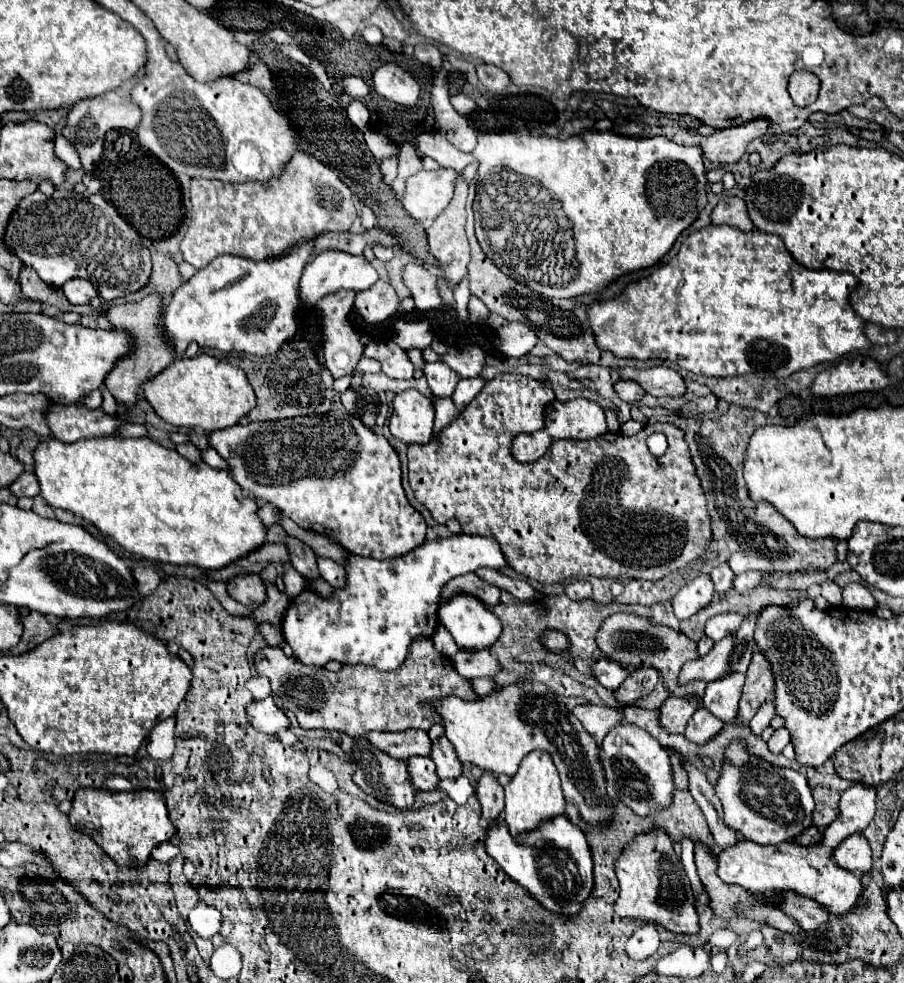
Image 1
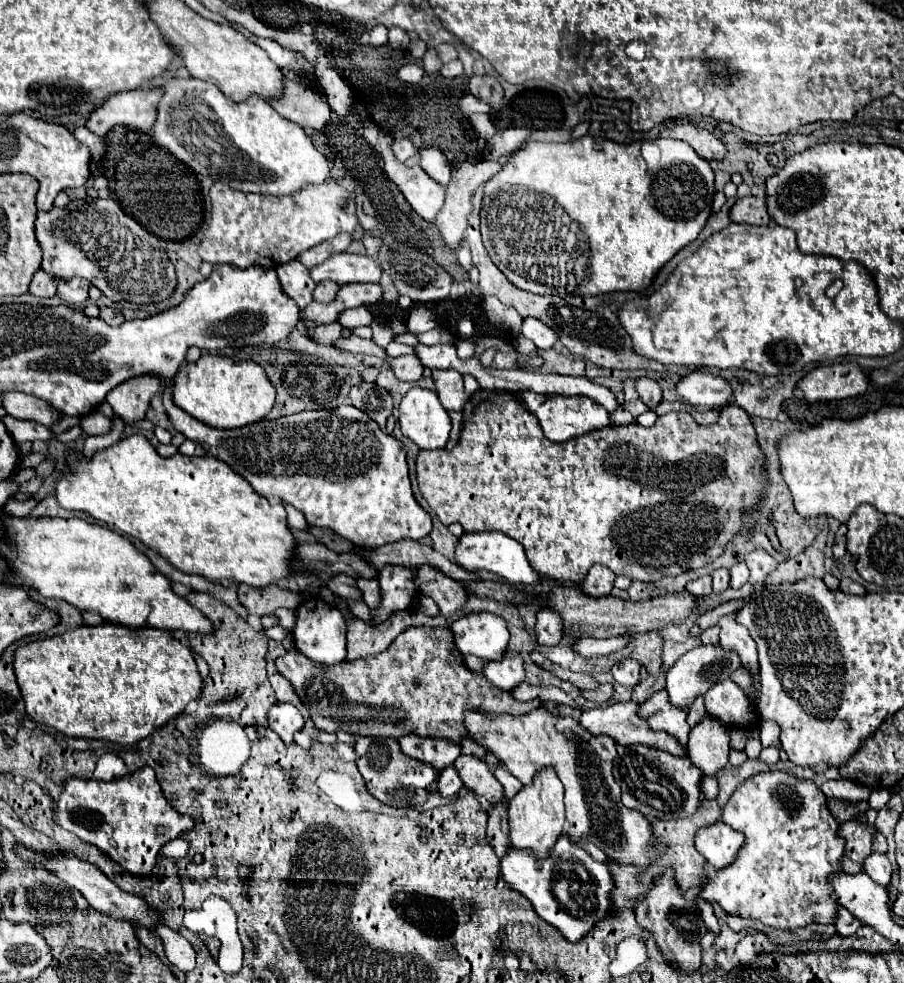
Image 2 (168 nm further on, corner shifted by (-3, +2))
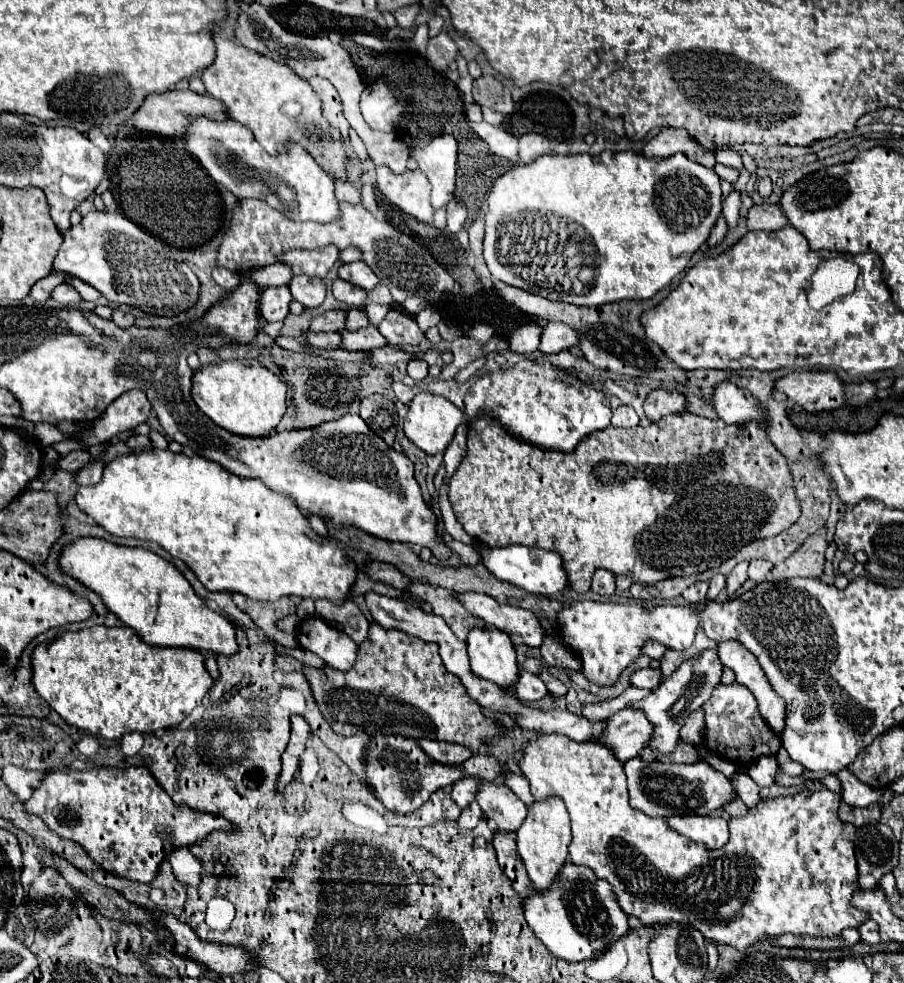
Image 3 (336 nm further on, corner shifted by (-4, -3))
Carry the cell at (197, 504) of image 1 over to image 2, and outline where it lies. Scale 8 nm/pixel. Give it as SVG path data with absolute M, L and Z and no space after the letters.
M144 435L126 437L96 453L90 461L76 453L68 455L68 471L58 481L56 499L64 509L84 511L96 521L114 525L122 533L140 539L146 547L156 549L180 571L200 575L212 583L234 581L252 587L268 587L280 579L302 573L294 565L298 543L288 527L282 503L270 503L258 495L244 477L216 457L186 457L176 453L164 459Z

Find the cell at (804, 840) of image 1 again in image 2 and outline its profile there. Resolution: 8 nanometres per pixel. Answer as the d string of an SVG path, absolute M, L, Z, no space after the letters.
M852 820L840 824L838 834L846 839L846 851L842 859L842 867L846 873L860 873L864 871L864 857L872 855L872 843L874 834L877 833L875 826L870 827L866 822Z

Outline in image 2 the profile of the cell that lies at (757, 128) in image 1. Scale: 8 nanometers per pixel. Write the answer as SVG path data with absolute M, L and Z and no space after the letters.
M672 125L672 127L666 127L660 135L686 141L706 161L724 159L724 155L726 155L726 147L718 137L714 137L706 129L700 129L694 125Z

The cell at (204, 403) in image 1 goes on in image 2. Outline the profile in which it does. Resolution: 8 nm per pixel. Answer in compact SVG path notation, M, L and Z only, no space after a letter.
M202 355L196 363L184 363L180 367L172 383L172 395L178 407L192 417L200 417L202 423L234 429L264 419L274 407L276 389L266 371L252 359L236 361L220 355Z

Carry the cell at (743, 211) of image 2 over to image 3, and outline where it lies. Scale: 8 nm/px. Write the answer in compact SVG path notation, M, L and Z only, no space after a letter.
M755 204L747 214L747 230L773 232L787 226L787 218L777 204Z

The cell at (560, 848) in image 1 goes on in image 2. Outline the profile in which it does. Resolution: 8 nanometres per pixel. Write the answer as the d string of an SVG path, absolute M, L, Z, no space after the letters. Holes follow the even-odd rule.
M562 835L552 849L550 857L540 861L534 859L532 853L510 849L506 857L500 859L502 863L502 875L510 889L522 893L534 907L536 915L544 919L548 925L556 927L560 935L566 937L570 943L582 941L596 923L600 923L604 917L610 917L614 913L610 891L614 889L612 875L604 863L594 861L582 847L568 841L566 835ZM560 879L568 879L568 891L558 893L556 885Z

